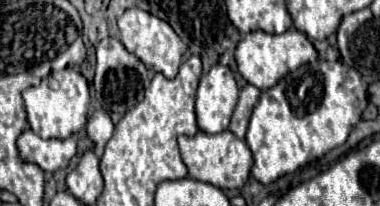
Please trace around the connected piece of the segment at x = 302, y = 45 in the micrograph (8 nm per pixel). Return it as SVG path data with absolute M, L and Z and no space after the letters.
M251 31L247 33L235 47L235 61L239 67L239 73L247 79L247 83L259 87L259 89L269 89L273 87L285 73L317 59L317 51L311 45L311 41L305 37L301 31L285 31L283 35L269 35L265 31Z

